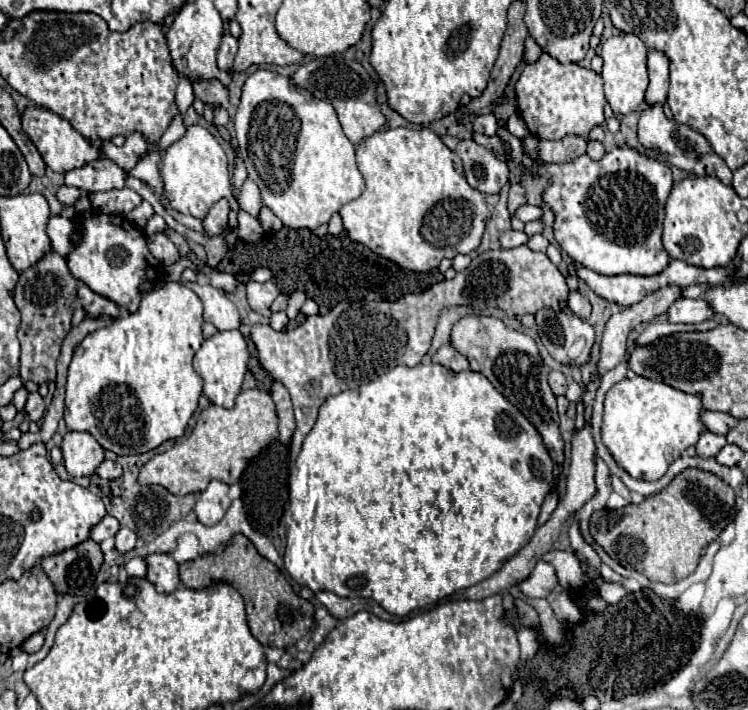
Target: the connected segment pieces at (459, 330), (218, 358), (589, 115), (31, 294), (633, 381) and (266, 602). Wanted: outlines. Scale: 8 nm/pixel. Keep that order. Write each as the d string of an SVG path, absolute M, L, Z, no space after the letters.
M463 316L451 328L451 344L469 360L471 370L481 372L491 384L509 398L539 430L545 446L555 462L563 462L563 440L559 434L559 416L555 406L555 394L547 384L547 368L539 356L537 344L525 332L509 328L495 316Z
M229 330L229 332L217 332L215 336L207 338L201 348L195 352L193 358L193 368L197 374L203 378L203 394L217 406L223 408L233 408L233 402L237 394L241 392L243 376L247 372L247 360L249 360L249 350L247 342L241 336L239 330Z
M539 58L535 64L523 68L521 78L515 84L517 108L533 136L559 140L563 136L581 136L589 140L593 126L599 126L603 118L603 80L593 70L577 64L559 64L555 58Z
M53 250L45 252L45 256L35 266L19 274L13 298L21 312L21 326L17 332L21 342L21 380L31 380L35 384L55 382L55 366L61 354L61 344L71 330L73 304L77 302L77 284L79 280L69 272L65 258Z
M625 378L605 394L601 440L615 462L633 478L659 480L679 454L695 446L701 430L701 398L649 378Z
M235 534L223 552L215 552L207 558L195 558L179 564L179 578L187 588L195 590L209 586L213 580L223 580L231 584L243 596L251 634L263 646L287 648L313 630L315 608L311 606L311 602L297 596L291 584L281 574L281 570L269 560L265 560L255 548L251 556L251 540L241 534Z

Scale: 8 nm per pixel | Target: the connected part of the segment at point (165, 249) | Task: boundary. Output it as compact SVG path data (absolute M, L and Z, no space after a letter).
M153 234L147 238L147 246L149 246L149 252L159 260L163 262L163 266L169 266L173 262L179 260L179 252L175 248L175 244L165 236L165 234Z

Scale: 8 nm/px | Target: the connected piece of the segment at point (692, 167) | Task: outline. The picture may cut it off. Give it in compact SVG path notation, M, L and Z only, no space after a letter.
M653 104L653 106L645 106L641 110L641 118L639 118L639 142L645 146L645 148L651 148L651 150L657 150L659 154L663 154L667 158L669 164L681 168L681 170L687 170L691 174L697 174L697 176L715 176L719 178L723 184L731 184L731 170L727 168L727 164L717 156L713 154L711 146L707 144L707 140L691 130L689 126L679 126L675 120L667 120L665 114L663 114L663 106L661 104Z

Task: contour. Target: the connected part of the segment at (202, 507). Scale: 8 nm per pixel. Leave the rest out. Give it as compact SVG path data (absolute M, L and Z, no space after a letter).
M213 480L205 492L201 492L197 504L195 504L195 516L205 524L205 526L213 526L217 524L225 512L229 510L229 496L227 496L229 484L221 482L221 480Z

